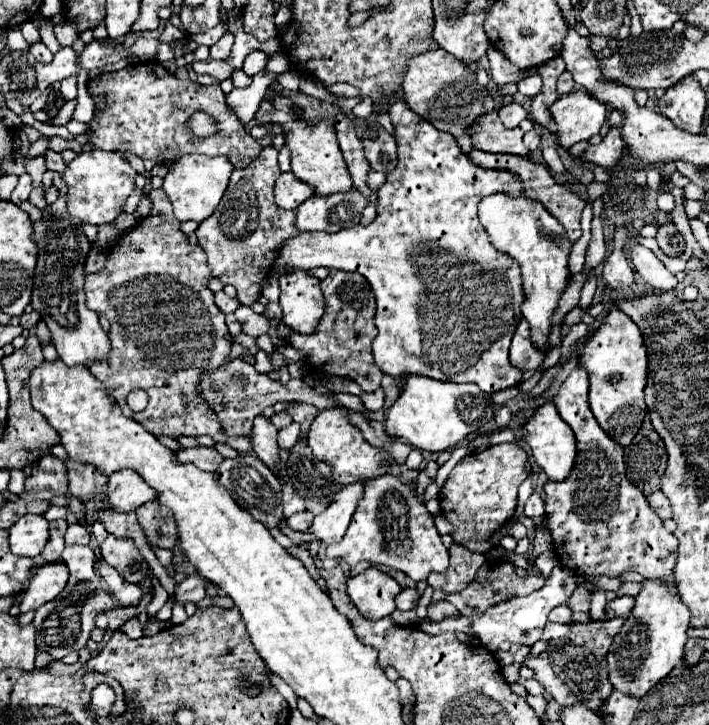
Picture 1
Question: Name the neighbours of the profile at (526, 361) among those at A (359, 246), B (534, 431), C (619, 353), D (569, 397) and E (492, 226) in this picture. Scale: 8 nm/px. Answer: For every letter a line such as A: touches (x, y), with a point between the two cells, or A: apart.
A: touches (509, 349)
B: apart
C: apart
D: apart
E: touches (530, 337)

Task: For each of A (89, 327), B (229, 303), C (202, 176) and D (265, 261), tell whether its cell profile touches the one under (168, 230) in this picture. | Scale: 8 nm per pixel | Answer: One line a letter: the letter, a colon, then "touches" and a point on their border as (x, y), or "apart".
A: touches (85, 297)
B: touches (217, 306)
C: touches (171, 205)
D: touches (207, 259)

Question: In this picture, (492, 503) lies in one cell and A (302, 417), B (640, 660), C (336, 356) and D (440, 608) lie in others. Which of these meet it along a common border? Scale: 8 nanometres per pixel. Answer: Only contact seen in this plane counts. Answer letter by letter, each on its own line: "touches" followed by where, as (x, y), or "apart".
A: apart
B: apart
C: apart
D: apart

